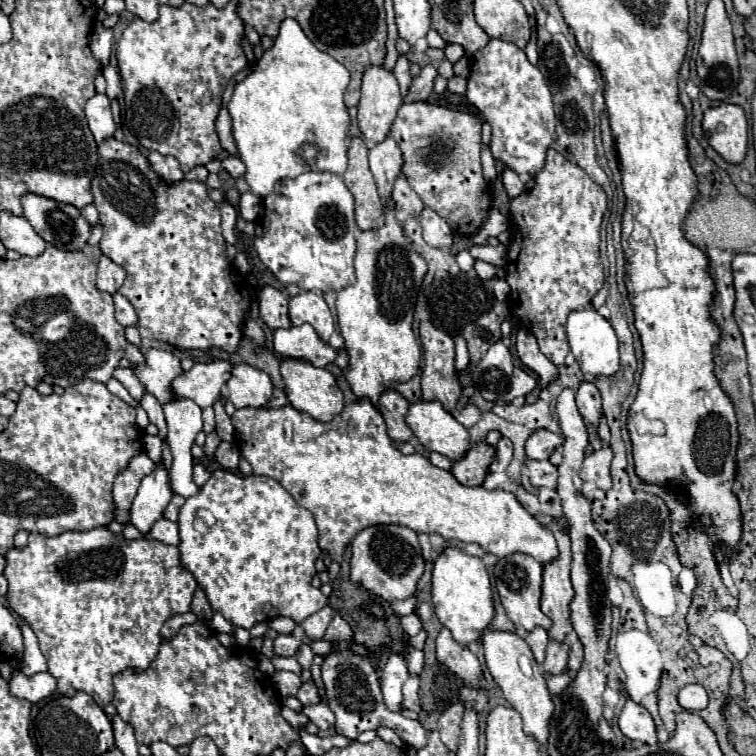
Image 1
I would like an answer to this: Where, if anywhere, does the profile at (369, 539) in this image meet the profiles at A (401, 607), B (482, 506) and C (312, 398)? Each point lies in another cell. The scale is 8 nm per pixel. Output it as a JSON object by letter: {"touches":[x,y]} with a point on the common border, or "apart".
{"A":{"touches":[402,599]},"B":{"touches":[384,524]},"C":"apart"}

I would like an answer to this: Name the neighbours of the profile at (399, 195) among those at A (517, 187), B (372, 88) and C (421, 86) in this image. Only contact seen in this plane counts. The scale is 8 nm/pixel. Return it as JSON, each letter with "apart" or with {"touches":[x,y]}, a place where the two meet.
{"A":"apart","B":"apart","C":"apart"}

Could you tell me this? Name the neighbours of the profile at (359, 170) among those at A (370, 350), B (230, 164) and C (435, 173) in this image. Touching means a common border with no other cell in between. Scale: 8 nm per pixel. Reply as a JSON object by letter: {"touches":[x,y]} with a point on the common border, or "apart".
{"A":{"touches":[377,192]},"B":"apart","C":"apart"}

